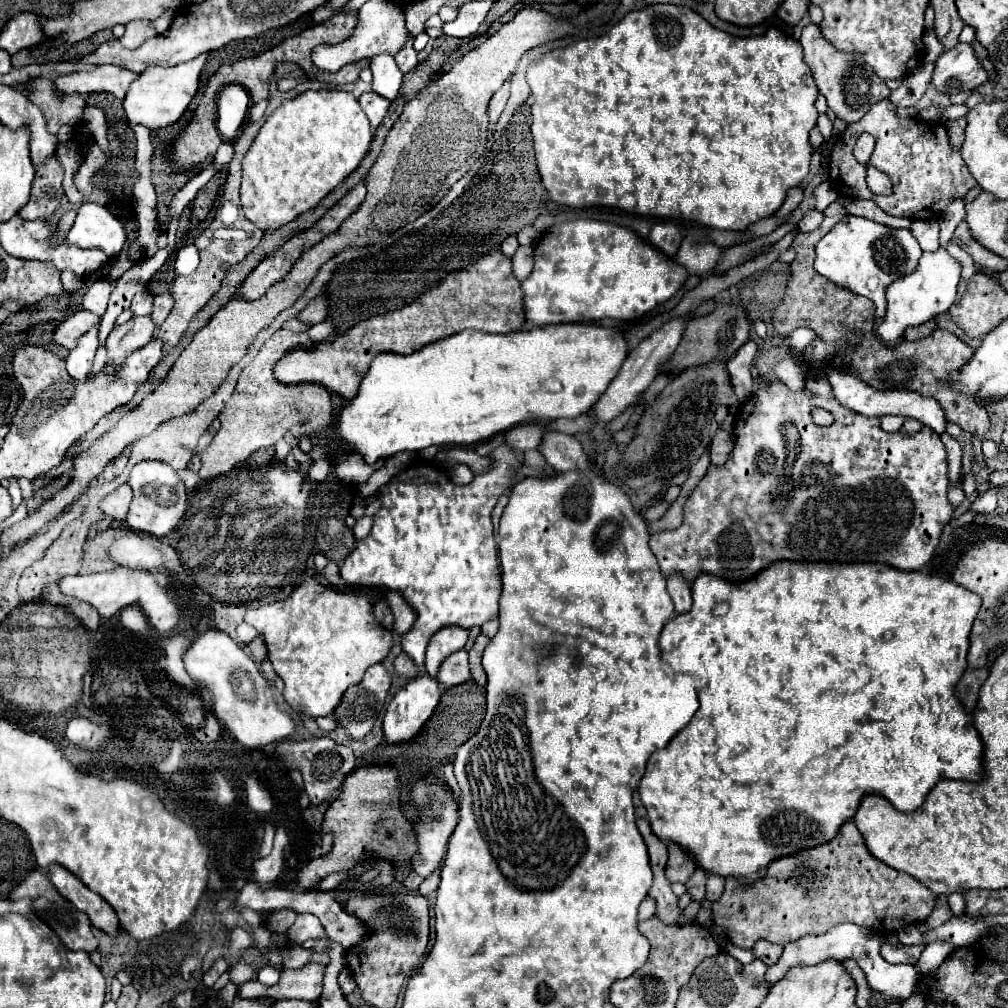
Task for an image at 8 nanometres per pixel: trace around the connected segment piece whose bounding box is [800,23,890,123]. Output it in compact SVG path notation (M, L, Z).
M812 23L806 25L802 29L800 43L804 47L804 61L812 69L820 93L826 97L828 107L836 113L838 119L844 119L846 123L854 123L854 121L862 119L874 103L878 103L884 97L890 97L890 89L872 71L872 67L868 67L864 63L862 55L858 55L856 51L852 51L852 53L840 51L834 43L824 39L818 25L812 25Z

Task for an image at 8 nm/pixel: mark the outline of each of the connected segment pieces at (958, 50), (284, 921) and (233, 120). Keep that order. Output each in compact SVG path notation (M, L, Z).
M958 43L956 47L944 51L932 75L932 83L938 91L954 95L960 91L972 91L988 81L988 73L982 67L974 47L970 43Z
M280 909L280 911L274 913L274 917L270 919L268 929L274 931L274 933L286 933L286 931L292 927L294 919L296 919L296 911L294 911L294 909Z
M226 85L216 99L216 129L226 141L238 137L248 115L250 97L242 85Z

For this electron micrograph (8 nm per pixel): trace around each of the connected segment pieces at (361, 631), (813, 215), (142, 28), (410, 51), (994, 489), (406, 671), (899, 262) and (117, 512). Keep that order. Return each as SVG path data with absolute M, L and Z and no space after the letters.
M314 577L304 579L288 599L276 601L258 609L252 609L244 617L246 623L250 623L266 641L268 647L268 659L274 667L274 671L284 681L284 699L294 711L302 711L308 717L324 717L330 715L340 703L340 695L350 687L360 683L366 669L374 663L380 663L390 647L392 637L390 631L382 629L374 617L372 617L372 605L366 597L358 595L344 595L336 593L324 585L320 585Z
M808 211L802 219L800 219L800 223L798 223L798 229L802 231L802 233L808 233L808 231L814 231L818 225L822 223L822 213L818 213L818 211Z
M130 21L126 25L124 37L120 37L120 43L124 47L130 47L132 49L132 47L138 47L142 43L142 39L148 39L152 35L156 35L156 31L150 27L148 21Z
M409 33L404 49L400 49L400 51L394 55L394 59L396 59L396 63L398 63L398 67L400 67L402 73L408 73L408 71L412 71L412 69L418 65L418 59L416 59L416 51L414 51L413 43L414 36Z
M992 485L986 493L982 493L982 495L970 505L970 509L976 511L976 513L990 513L990 511L994 511L994 509L996 509L998 493L1000 493L1000 485Z
M400 653L400 655L396 657L396 661L394 661L394 671L396 671L396 675L406 677L406 679L410 679L410 677L416 675L414 663L408 659L408 655L402 655L402 653Z
M844 215L816 245L814 269L826 279L874 301L876 319L886 315L884 291L888 283L896 281L900 275L908 275L916 267L922 249L908 229L892 229L880 223L874 223L864 217Z
M124 483L124 485L116 487L112 493L108 493L98 505L104 515L110 515L114 519L124 519L130 499L132 499L132 489Z

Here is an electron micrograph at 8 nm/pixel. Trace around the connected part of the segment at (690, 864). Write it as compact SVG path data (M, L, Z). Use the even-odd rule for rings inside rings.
M668 843L668 851L670 851L668 865L666 865L668 879L672 883L674 881L686 883L692 877L692 873L696 871L696 859L692 855L688 855L688 851L682 851L682 847L676 843Z

